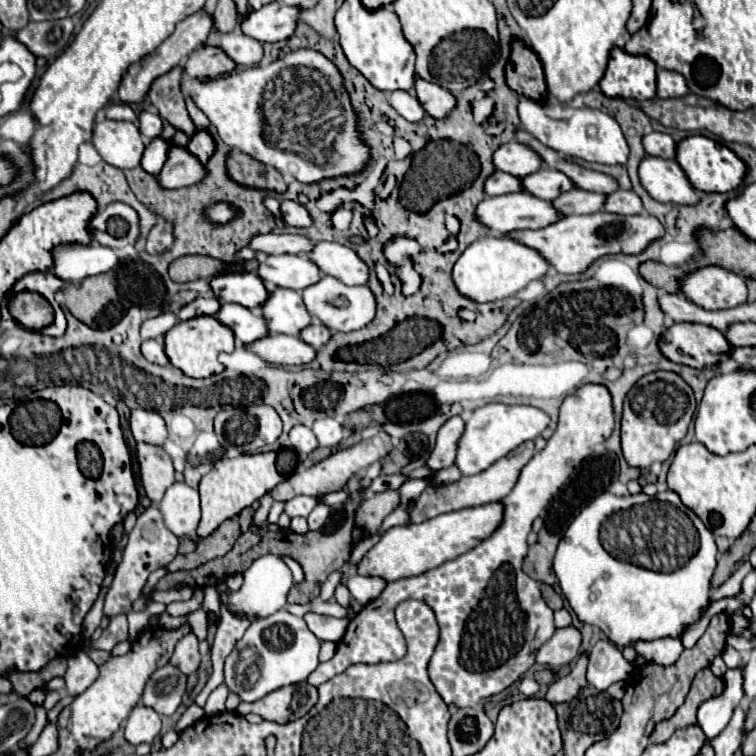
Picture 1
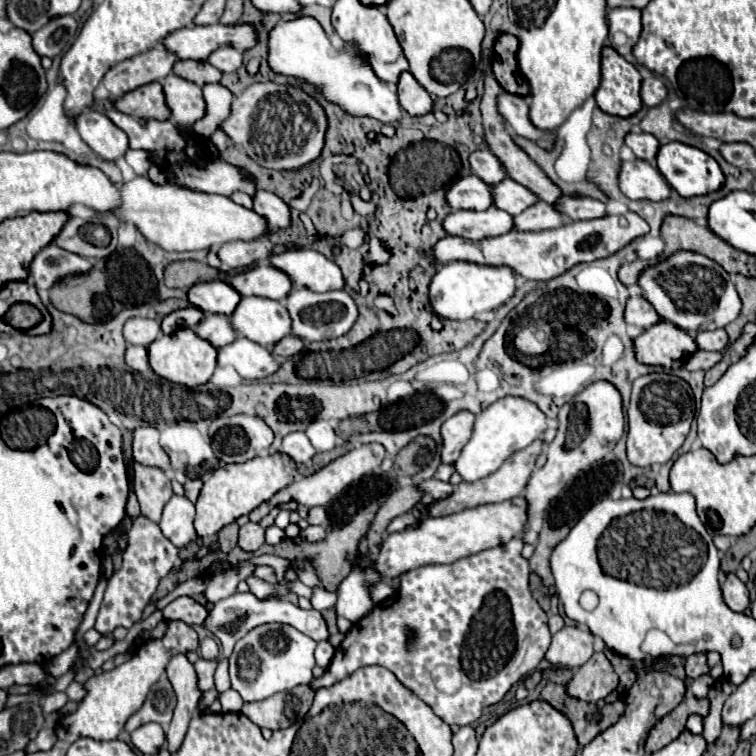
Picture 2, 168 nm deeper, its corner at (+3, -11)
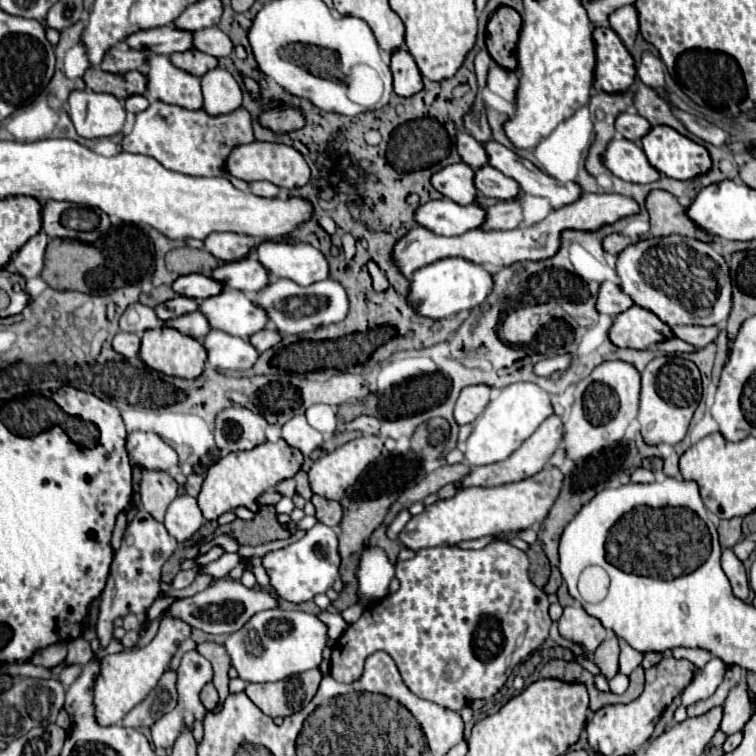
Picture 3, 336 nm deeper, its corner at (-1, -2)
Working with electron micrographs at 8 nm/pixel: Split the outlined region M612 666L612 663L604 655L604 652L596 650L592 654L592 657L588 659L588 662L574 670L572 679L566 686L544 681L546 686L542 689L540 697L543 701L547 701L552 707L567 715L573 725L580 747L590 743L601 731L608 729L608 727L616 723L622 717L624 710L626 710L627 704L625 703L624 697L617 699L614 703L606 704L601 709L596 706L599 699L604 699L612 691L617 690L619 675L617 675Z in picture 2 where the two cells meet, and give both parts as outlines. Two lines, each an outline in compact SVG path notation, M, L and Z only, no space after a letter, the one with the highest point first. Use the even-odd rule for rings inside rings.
M596 650L588 662L574 670L572 679L565 686L567 692L591 703L604 699L616 691L619 684L619 675L612 666L604 652Z
M544 681L545 687L542 689L541 698L567 715L570 719L579 746L587 745L597 735L616 723L627 704L624 697L617 699L614 703L608 703L600 709L596 703L583 701L576 696L570 696L567 687L563 684Z

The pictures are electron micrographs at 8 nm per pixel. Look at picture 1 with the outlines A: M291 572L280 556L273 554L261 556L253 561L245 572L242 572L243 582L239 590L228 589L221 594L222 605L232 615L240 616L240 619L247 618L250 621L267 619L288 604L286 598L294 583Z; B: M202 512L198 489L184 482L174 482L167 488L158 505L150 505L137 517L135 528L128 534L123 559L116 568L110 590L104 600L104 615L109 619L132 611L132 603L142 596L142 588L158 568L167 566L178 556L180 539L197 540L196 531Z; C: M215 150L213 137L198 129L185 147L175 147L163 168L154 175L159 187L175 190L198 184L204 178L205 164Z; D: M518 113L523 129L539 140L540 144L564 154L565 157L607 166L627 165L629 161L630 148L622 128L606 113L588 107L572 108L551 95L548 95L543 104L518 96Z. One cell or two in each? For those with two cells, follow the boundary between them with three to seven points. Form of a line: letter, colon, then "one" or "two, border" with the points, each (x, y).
A: one
B: two, border (158, 505), (157, 508), (160, 511), (163, 523), (179, 539)
C: two, border (184, 149), (194, 156), (204, 164)
D: one

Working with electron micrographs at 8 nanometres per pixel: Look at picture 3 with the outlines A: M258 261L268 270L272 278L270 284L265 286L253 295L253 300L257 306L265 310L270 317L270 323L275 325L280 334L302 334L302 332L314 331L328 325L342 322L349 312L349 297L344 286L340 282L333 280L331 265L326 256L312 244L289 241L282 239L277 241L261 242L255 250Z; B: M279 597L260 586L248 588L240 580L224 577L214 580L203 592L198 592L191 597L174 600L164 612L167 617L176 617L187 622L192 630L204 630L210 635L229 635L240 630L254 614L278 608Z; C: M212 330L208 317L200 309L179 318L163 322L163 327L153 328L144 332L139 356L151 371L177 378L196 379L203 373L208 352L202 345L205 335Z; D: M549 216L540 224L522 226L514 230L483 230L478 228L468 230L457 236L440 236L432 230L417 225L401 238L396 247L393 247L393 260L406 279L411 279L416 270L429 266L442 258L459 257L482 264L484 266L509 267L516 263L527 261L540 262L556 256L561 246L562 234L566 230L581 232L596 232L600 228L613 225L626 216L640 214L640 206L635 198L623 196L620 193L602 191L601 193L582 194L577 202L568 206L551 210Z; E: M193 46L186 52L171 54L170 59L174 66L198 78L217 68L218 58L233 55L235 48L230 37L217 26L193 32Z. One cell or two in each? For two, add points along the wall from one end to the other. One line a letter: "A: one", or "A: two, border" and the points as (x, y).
A: two, border (331, 277), (305, 286), (299, 285), (287, 278), (272, 278)
B: one
C: two, border (163, 325), (170, 325), (201, 341)
D: one
E: two, border (194, 48), (214, 55), (217, 58)

